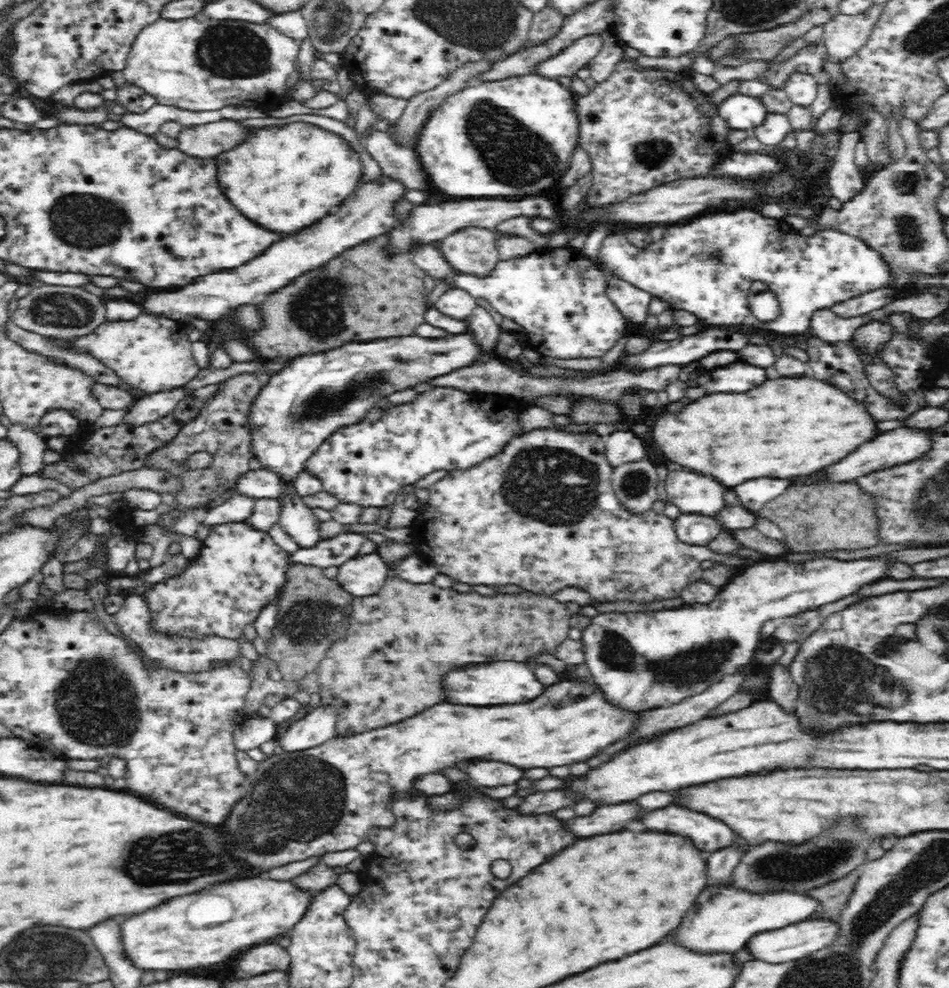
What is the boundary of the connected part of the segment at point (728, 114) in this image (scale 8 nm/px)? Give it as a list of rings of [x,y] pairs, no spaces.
[[[732,94],[724,103],[719,104],[717,112],[726,125],[733,130],[747,131],[761,126],[766,119],[766,109],[760,98]]]

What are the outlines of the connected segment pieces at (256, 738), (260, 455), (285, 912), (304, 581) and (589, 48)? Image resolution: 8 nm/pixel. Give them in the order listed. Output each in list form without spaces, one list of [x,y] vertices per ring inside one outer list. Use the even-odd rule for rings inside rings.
[[[256,717],[247,719],[234,730],[234,741],[238,750],[252,750],[276,736],[276,723],[271,719]]]
[[[454,334],[444,338],[422,338],[420,335],[386,338],[374,342],[350,342],[342,348],[328,350],[320,354],[298,356],[286,363],[282,370],[264,380],[263,388],[258,394],[252,412],[250,412],[250,433],[252,433],[252,450],[262,468],[271,470],[284,484],[279,496],[279,525],[289,534],[300,548],[310,548],[319,541],[318,517],[313,508],[306,505],[304,497],[292,488],[292,482],[298,480],[304,471],[305,462],[311,454],[338,427],[361,421],[366,411],[374,406],[378,398],[387,397],[392,392],[404,390],[421,382],[429,382],[432,378],[442,376],[456,370],[472,366],[476,360],[484,356],[482,346],[474,338],[474,334]]]
[[[252,878],[250,882],[234,882],[234,886],[218,886],[218,890],[202,890],[202,894],[172,898],[120,924],[123,952],[141,971],[186,970],[220,964],[236,950],[288,932],[298,918],[302,918],[312,898],[296,890],[291,881],[268,882]]]
[[[290,564],[286,571],[286,584],[276,604],[280,614],[286,614],[296,602],[304,602],[308,598],[318,598],[346,610],[346,614],[353,614],[353,595],[341,586],[340,582],[332,581],[322,573],[317,566],[304,566],[303,564]]]
[[[600,34],[579,38],[570,46],[560,49],[558,54],[540,61],[535,66],[535,73],[549,79],[574,76],[599,53],[601,44]]]

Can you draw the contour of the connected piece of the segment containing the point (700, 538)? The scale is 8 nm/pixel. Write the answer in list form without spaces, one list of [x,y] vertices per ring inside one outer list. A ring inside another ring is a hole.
[[[681,514],[676,518],[676,533],[683,543],[692,546],[707,546],[716,540],[720,533],[726,532],[719,519],[700,514]]]

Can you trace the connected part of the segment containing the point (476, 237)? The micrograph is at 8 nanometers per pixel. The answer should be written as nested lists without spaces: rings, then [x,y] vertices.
[[[470,227],[438,242],[437,247],[454,271],[488,278],[499,262],[500,238],[493,229]]]

